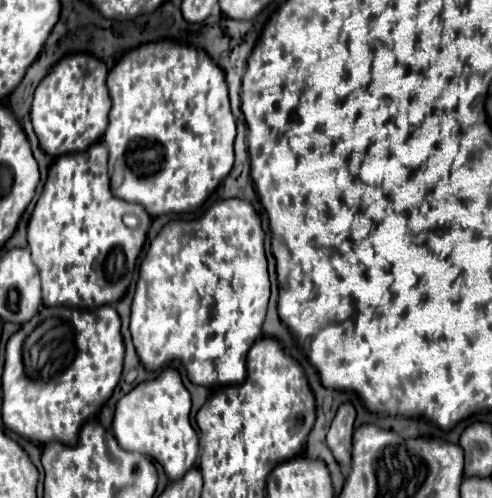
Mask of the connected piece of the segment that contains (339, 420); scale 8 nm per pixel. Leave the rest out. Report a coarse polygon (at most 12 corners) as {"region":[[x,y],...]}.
{"region":[[341,404],[327,446],[343,472],[351,464],[355,408]]}

